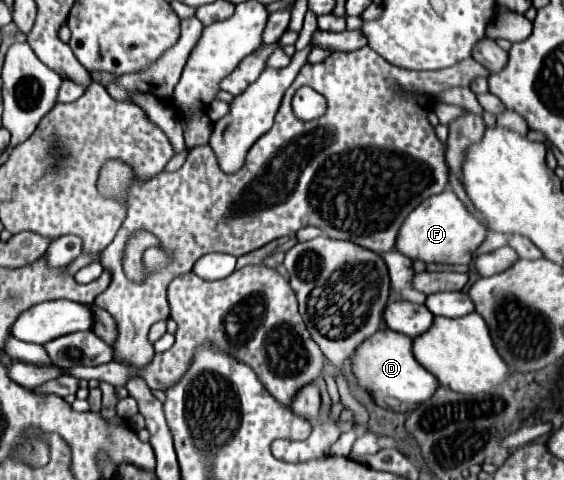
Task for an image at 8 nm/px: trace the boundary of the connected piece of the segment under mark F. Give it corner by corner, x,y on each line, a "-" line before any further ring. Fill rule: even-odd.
445,188
443,192
429,196
425,202
415,208
407,220
403,222
395,248
399,252
405,252
411,260
423,260
423,262
437,262
437,264
469,264
471,252
487,238
489,226
485,220
479,220
473,216
473,212
467,210
467,206
457,198
457,194
451,188

